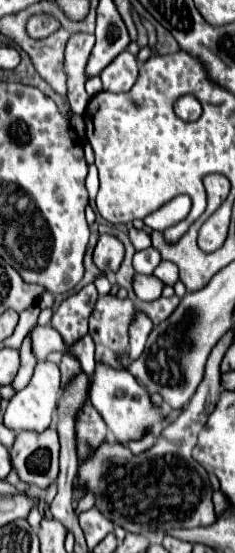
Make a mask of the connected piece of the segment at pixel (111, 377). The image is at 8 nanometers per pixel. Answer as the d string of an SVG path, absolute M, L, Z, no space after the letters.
M97 363L95 373L91 375L89 397L93 407L101 413L109 433L113 433L113 439L119 443L139 439L147 429L153 429L155 425L157 431L165 425L165 411L151 405L149 393L135 381L135 377L127 369L109 369L109 365Z

